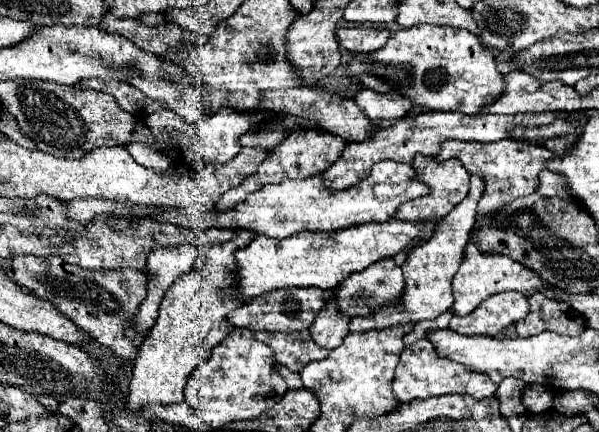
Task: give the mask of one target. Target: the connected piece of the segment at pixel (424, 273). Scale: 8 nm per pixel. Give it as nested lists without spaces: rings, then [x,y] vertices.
[[[471,175],[471,187],[469,187],[467,197],[439,221],[437,231],[429,241],[421,243],[407,255],[407,261],[401,267],[403,279],[405,279],[403,295],[397,301],[387,303],[385,307],[381,307],[379,311],[373,311],[367,317],[371,321],[371,329],[385,329],[385,327],[399,325],[399,323],[435,319],[453,307],[451,279],[453,279],[455,271],[459,269],[459,263],[463,261],[463,251],[465,251],[465,245],[469,243],[469,233],[471,233],[471,229],[475,225],[475,217],[477,217],[477,203],[479,203],[483,191],[485,191],[483,177]]]

